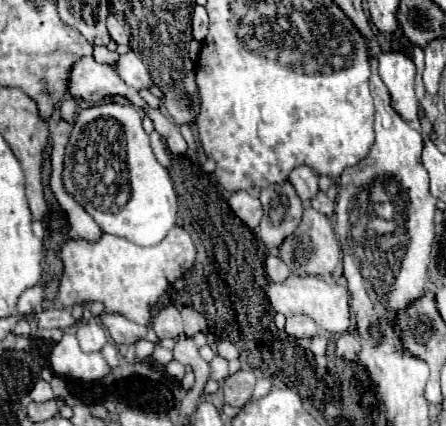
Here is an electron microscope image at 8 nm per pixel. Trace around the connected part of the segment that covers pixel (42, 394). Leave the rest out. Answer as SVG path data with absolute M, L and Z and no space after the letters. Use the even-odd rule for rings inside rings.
M38 380L38 382L34 384L32 392L30 392L30 398L36 400L36 402L44 402L44 400L52 400L52 398L54 398L54 392L52 392L52 388L50 388L48 382Z

